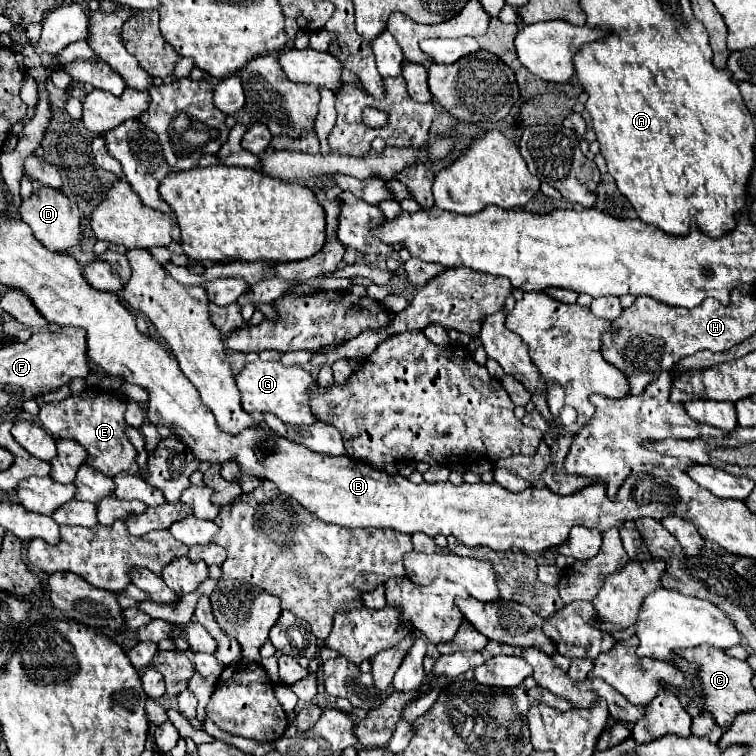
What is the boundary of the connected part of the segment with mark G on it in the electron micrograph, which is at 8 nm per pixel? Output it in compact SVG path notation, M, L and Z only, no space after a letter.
M254 361L248 363L238 375L236 375L236 385L242 397L242 407L246 413L274 413L278 415L284 423L290 425L310 425L316 421L316 417L310 411L308 405L308 387L314 379L310 373L306 373L302 367L286 367L282 363L264 363L264 361Z

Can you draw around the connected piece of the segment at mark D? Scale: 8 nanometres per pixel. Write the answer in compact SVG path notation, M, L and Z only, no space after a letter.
M46 185L38 187L28 199L22 201L20 219L32 229L34 237L50 251L68 251L80 241L80 211L76 203L72 203L58 189L52 189Z

